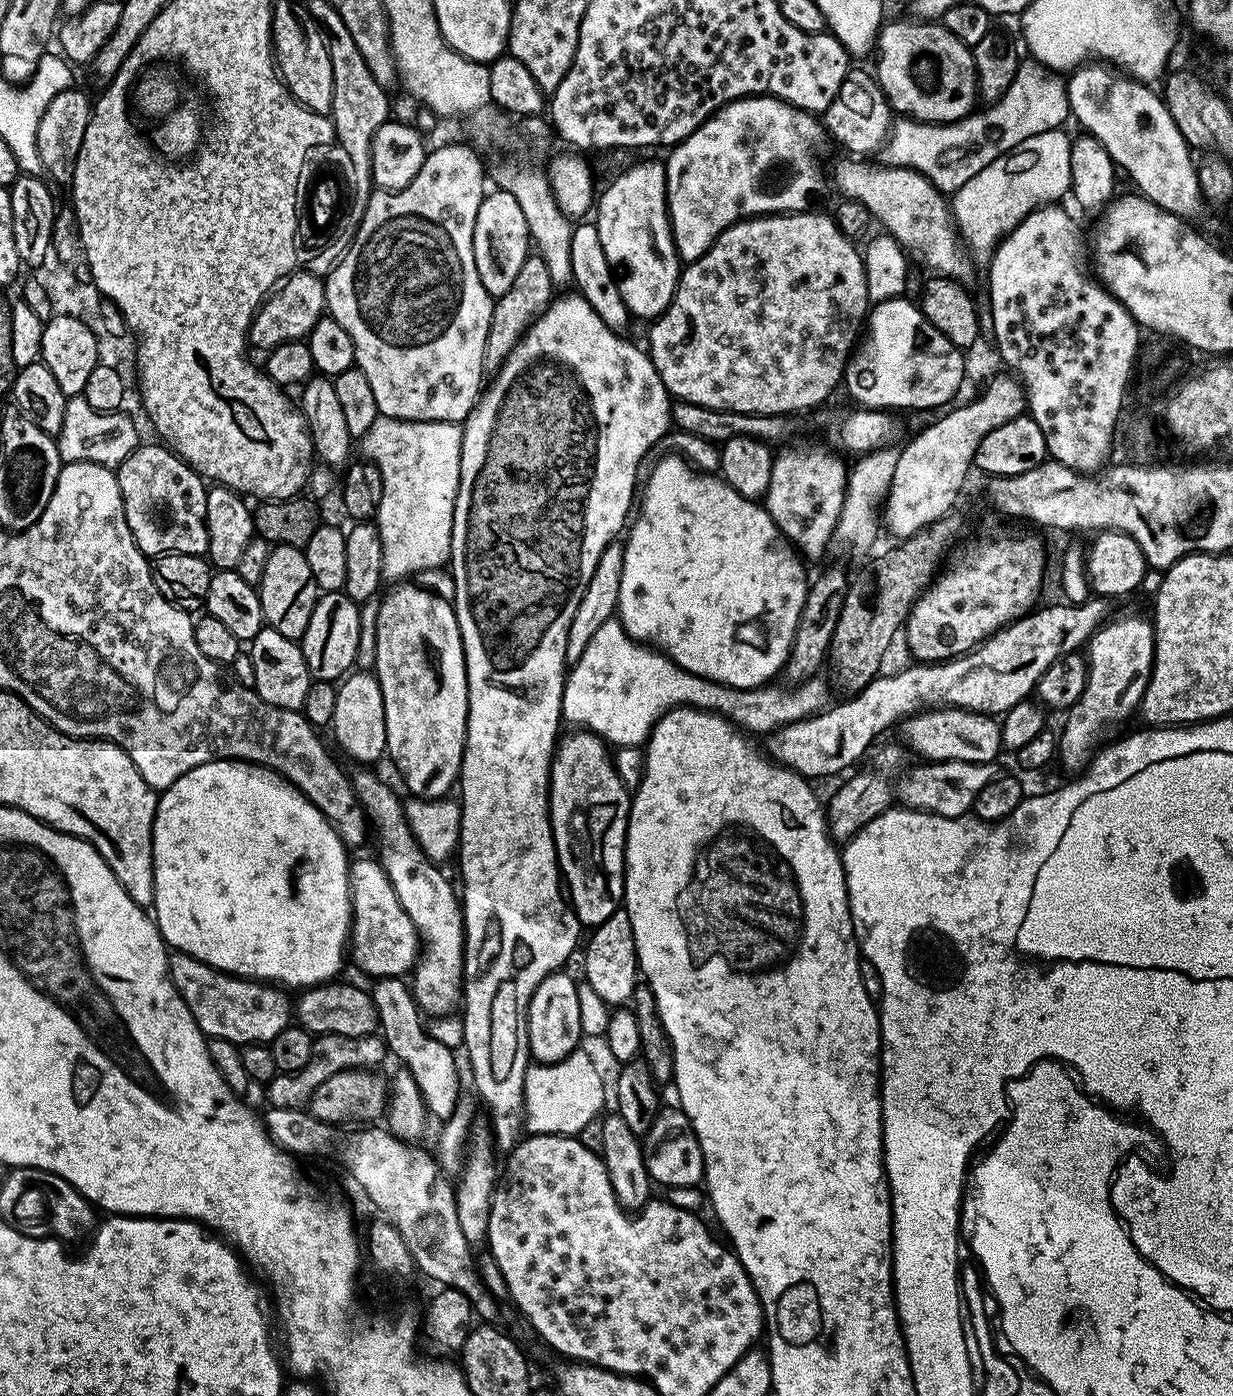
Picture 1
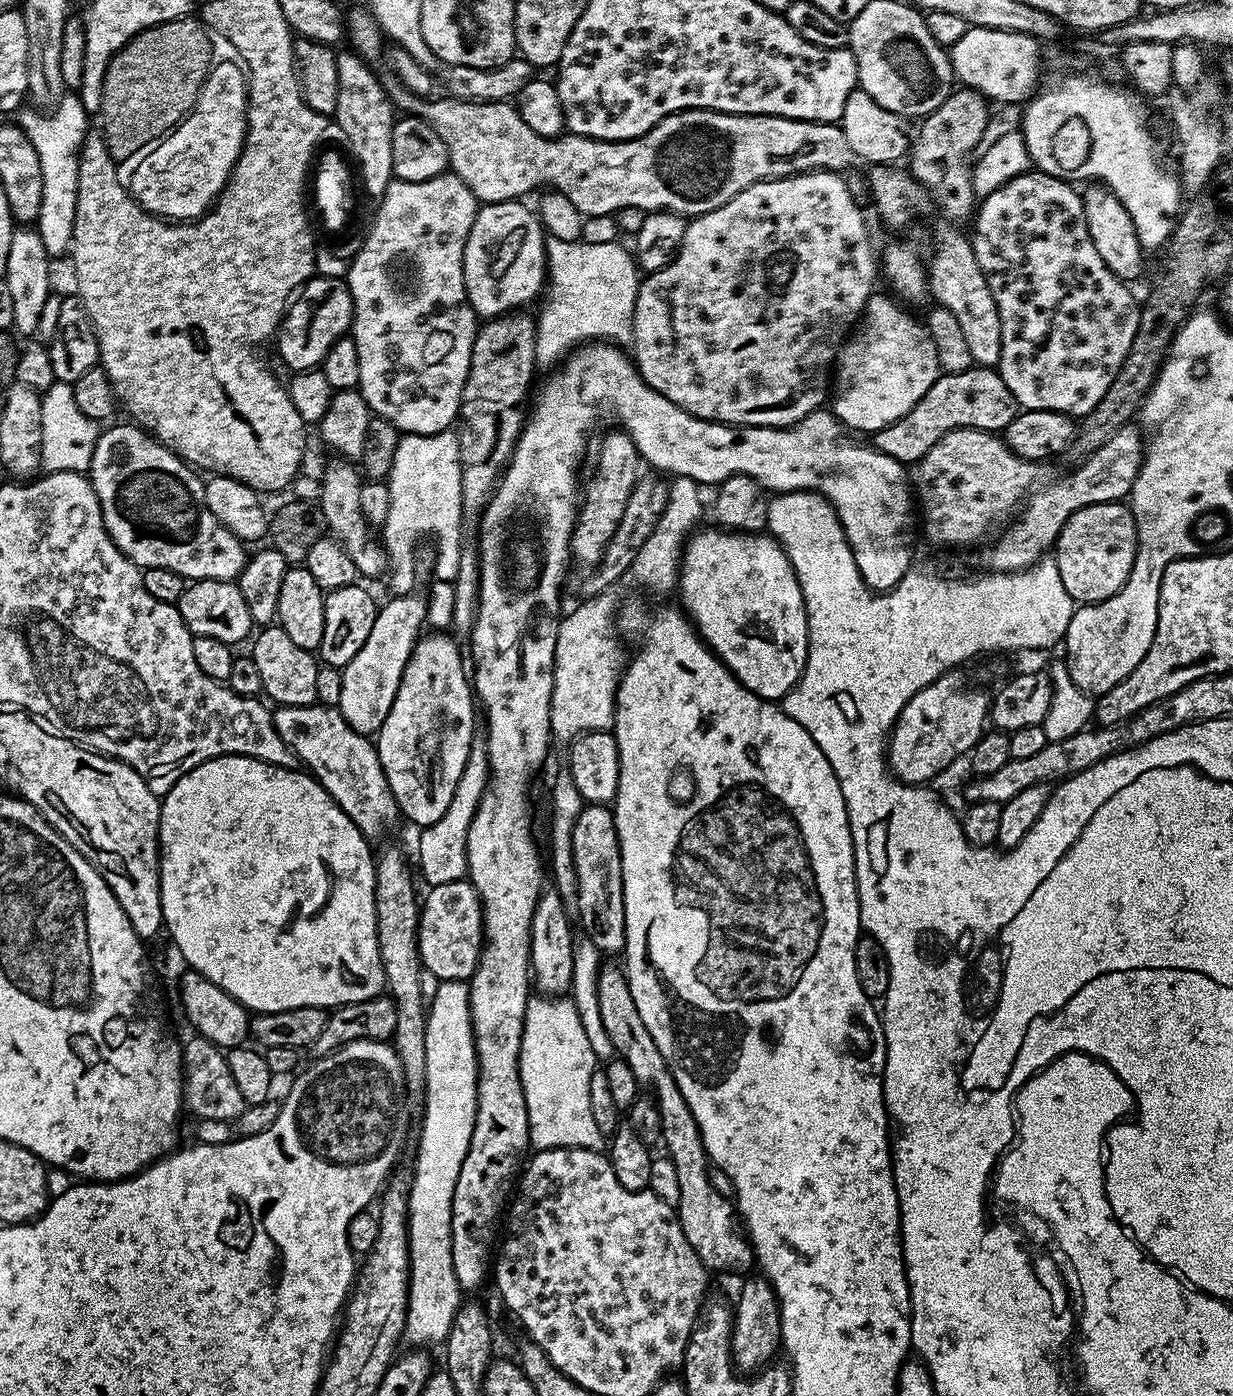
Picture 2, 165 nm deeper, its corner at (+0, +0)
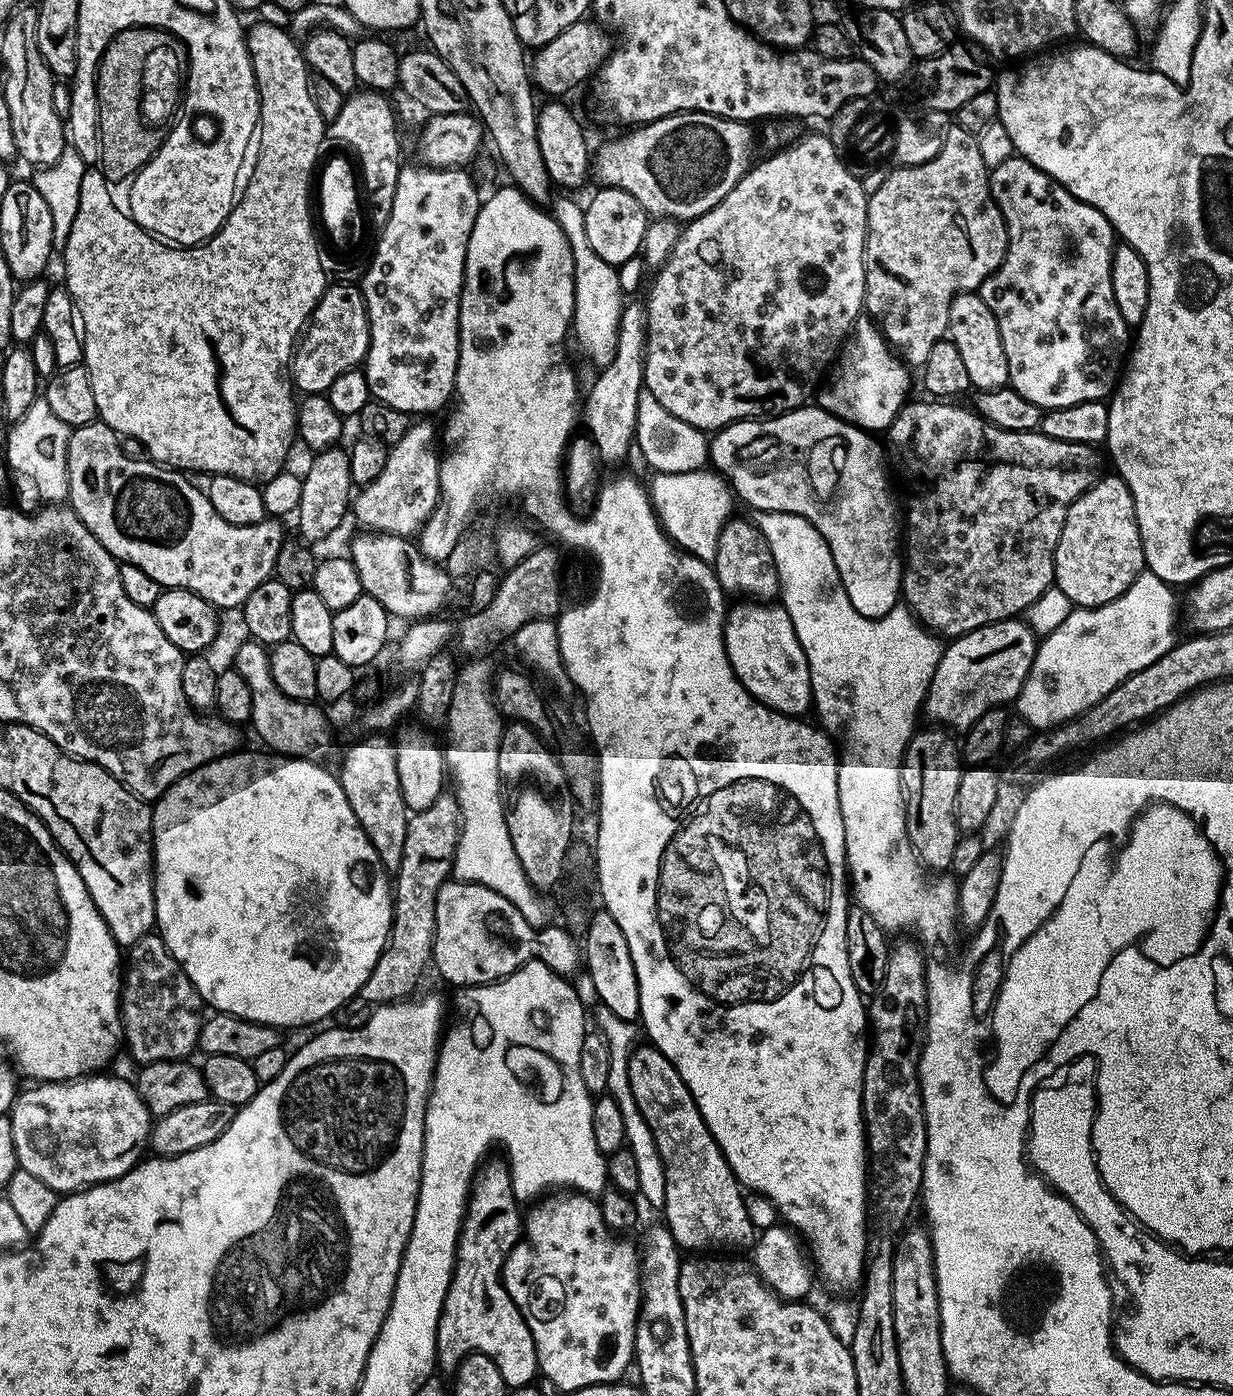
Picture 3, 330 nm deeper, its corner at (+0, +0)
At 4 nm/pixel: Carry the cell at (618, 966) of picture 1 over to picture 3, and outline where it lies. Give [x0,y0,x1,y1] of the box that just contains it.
[628,1042,754,1254]

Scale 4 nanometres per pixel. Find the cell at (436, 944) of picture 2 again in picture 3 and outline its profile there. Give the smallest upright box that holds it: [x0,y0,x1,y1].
[431,879,536,988]

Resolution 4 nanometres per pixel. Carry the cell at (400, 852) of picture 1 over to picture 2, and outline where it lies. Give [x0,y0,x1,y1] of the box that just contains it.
[272,702,401,837]

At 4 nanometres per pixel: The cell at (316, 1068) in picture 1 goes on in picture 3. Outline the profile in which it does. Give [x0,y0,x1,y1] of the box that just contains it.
[359,791,461,1006]

